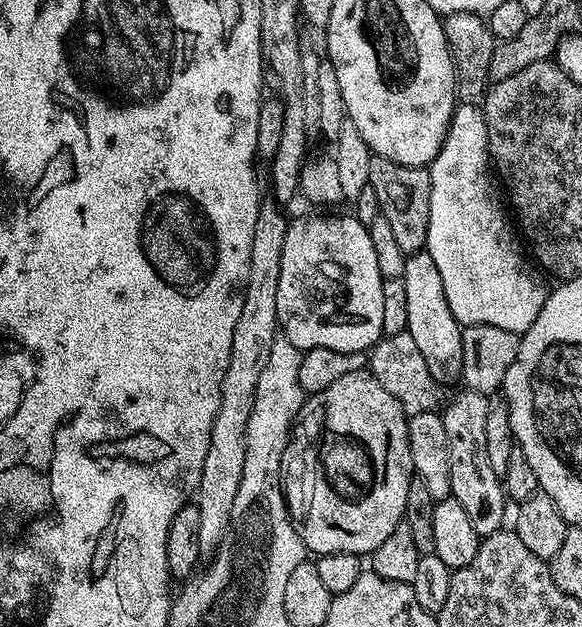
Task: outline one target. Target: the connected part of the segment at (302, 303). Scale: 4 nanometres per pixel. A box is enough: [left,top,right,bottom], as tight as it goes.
[277,213,383,352]

